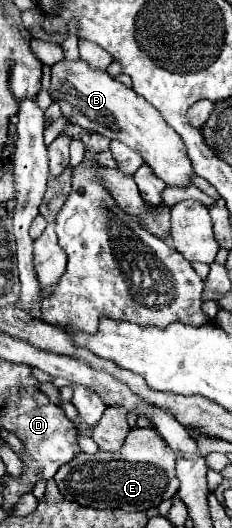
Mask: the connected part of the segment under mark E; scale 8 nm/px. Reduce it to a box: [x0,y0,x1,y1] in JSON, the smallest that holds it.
[54,429,178,511]

